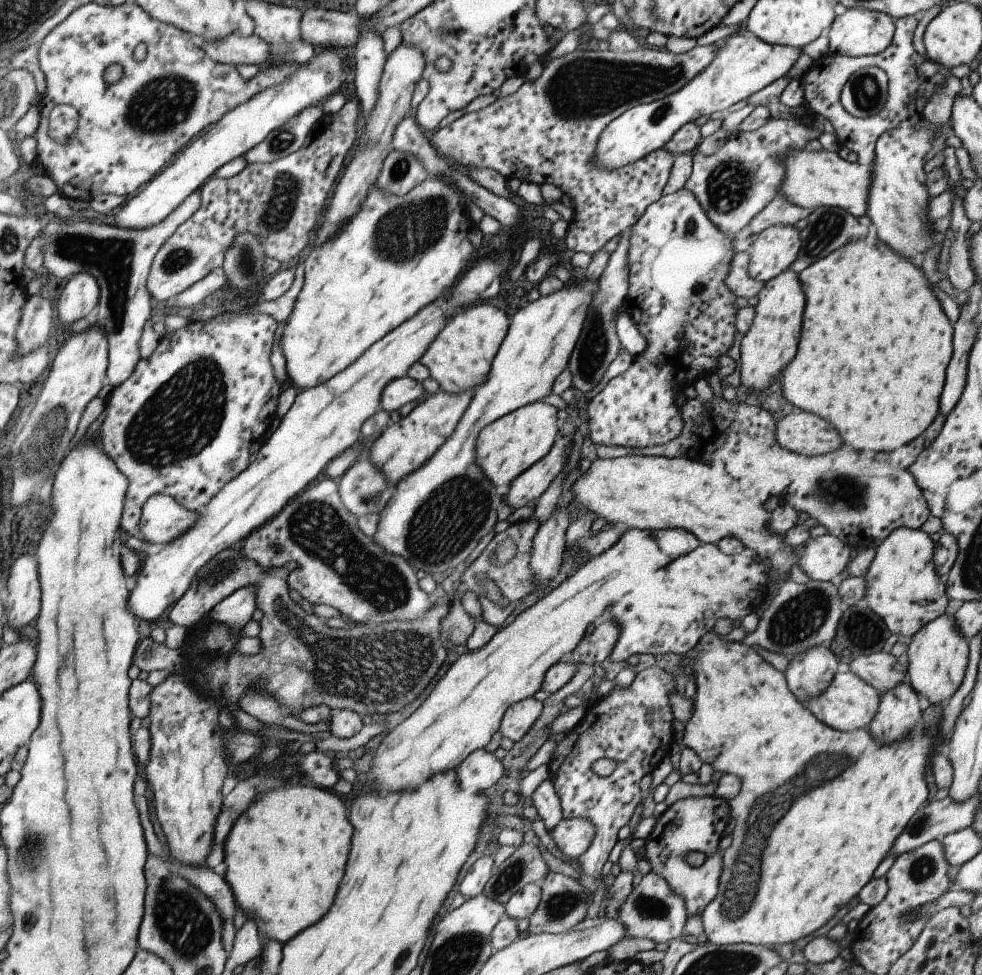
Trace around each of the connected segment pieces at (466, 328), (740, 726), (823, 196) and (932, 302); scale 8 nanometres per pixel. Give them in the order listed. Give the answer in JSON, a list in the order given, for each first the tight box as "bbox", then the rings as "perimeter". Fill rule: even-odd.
[{"bbox":[418,302,509,394],"perimeter":[[[475,302],[463,307],[436,334],[418,362],[427,368],[429,377],[437,381],[441,391],[455,394],[473,389],[486,380],[491,361],[507,334],[509,323],[505,313],[491,304]]]},{"bbox":[680,631,934,947],"perimeter":[[[714,631],[706,632],[701,640],[698,640],[698,643],[695,644],[690,651],[687,651],[684,655],[682,655],[682,664],[687,666],[690,670],[690,676],[692,677],[692,681],[694,682],[694,696],[692,703],[692,711],[691,717],[689,720],[684,723],[683,733],[680,745],[681,747],[691,748],[697,756],[707,764],[711,765],[711,768],[714,771],[724,772],[725,773],[733,773],[736,777],[739,777],[740,780],[740,791],[735,798],[732,798],[729,802],[729,808],[731,810],[731,816],[733,816],[733,832],[731,832],[731,844],[729,844],[729,848],[723,852],[723,872],[721,872],[721,878],[719,878],[719,886],[716,888],[716,895],[707,906],[701,911],[700,917],[703,925],[703,932],[705,933],[705,938],[710,943],[716,945],[732,945],[735,943],[747,943],[748,945],[761,945],[766,947],[774,947],[777,945],[793,943],[795,940],[799,940],[799,938],[805,938],[811,932],[815,932],[817,928],[821,928],[823,924],[825,924],[832,916],[839,910],[839,908],[847,905],[848,901],[850,901],[853,897],[858,896],[858,892],[867,884],[867,881],[872,878],[873,870],[879,866],[879,863],[887,856],[894,840],[899,836],[899,833],[906,828],[907,821],[915,814],[915,811],[919,806],[921,806],[921,802],[925,802],[927,800],[927,794],[929,794],[929,790],[927,790],[927,784],[925,783],[925,762],[927,762],[927,757],[933,753],[930,753],[934,750],[934,747],[931,745],[930,738],[927,734],[922,734],[921,730],[918,728],[917,731],[911,732],[903,741],[895,741],[891,745],[878,745],[869,734],[867,729],[857,729],[854,731],[836,731],[834,728],[819,722],[812,714],[811,711],[808,710],[807,707],[803,706],[798,700],[793,698],[793,694],[787,690],[786,678],[784,673],[775,670],[773,666],[769,666],[767,661],[765,661],[757,652],[752,649],[750,646],[743,644],[742,642],[728,641],[725,637],[718,635]],[[801,774],[801,782],[805,782],[805,790],[813,790],[813,792],[807,792],[805,796],[799,796],[797,792],[793,792],[793,780],[797,780],[797,776]]]},{"bbox":[779,149,871,217],"perimeter":[[[795,149],[784,155],[784,179],[780,184],[779,195],[783,195],[792,205],[813,210],[817,207],[839,207],[851,216],[859,217],[866,214],[868,188],[870,187],[871,168],[859,163],[845,161],[842,153],[829,152],[821,149],[817,152],[811,150]]]},{"bbox":[779,230,953,452],"perimeter":[[[871,230],[864,237],[854,241],[846,242],[838,249],[832,250],[813,264],[807,265],[798,274],[798,281],[803,291],[804,308],[802,314],[803,326],[801,326],[801,340],[797,346],[797,356],[786,364],[786,367],[779,374],[780,387],[785,400],[788,400],[795,409],[813,412],[827,420],[843,438],[843,444],[855,450],[875,450],[875,452],[889,452],[897,446],[903,446],[905,442],[913,440],[917,435],[923,434],[923,431],[933,418],[938,414],[937,406],[939,394],[944,383],[943,372],[948,365],[952,355],[952,332],[953,327],[945,317],[939,301],[933,295],[928,280],[922,273],[920,267],[916,267],[909,259],[892,252],[875,233]]]}]

